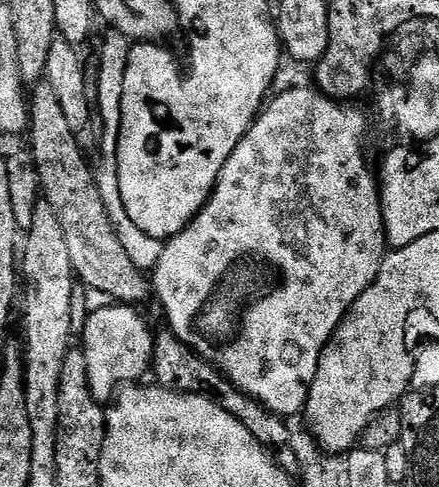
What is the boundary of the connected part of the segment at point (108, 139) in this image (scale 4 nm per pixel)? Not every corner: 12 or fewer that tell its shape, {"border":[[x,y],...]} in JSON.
{"border":[[110,31],[97,80],[103,158],[95,177],[123,250],[143,272],[164,243],[127,214],[119,190],[118,133],[130,43]]}

